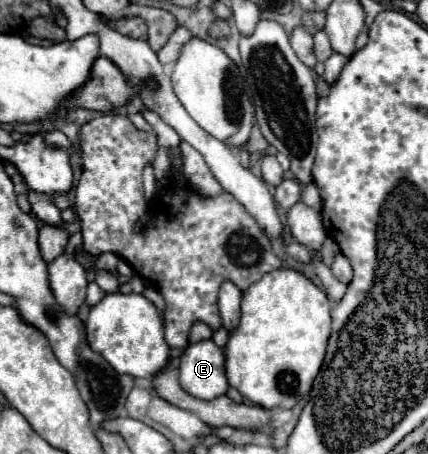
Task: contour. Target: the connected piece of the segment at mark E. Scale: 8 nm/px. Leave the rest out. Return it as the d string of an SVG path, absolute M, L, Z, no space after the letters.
M211 340L189 344L183 350L179 380L185 392L201 400L213 400L227 392L225 354Z

